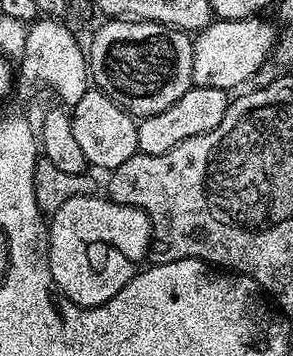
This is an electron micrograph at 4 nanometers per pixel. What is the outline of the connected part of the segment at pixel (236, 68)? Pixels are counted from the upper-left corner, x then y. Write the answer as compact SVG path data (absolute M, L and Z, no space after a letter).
M261 17L241 18L240 20L221 20L211 21L210 25L204 27L203 30L197 31L194 43L194 59L192 60L192 76L194 77L195 86L203 86L204 88L220 88L227 92L237 91L239 88L245 87L249 78L253 79L258 71L263 69L266 64L266 57L269 59L274 52L274 44L276 41L276 26L273 21L261 22Z

